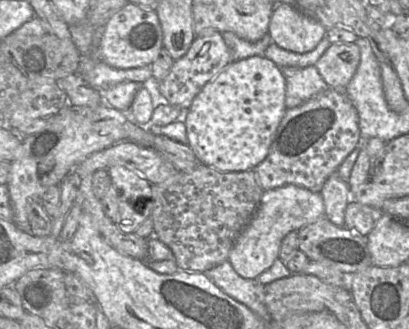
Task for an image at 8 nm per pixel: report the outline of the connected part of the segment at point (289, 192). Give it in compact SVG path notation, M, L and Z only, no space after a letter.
M288 184L265 190L258 209L236 238L228 256L233 269L246 279L258 279L279 256L283 238L291 231L312 224L325 216L324 201L319 192Z

